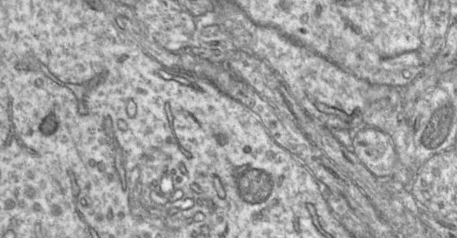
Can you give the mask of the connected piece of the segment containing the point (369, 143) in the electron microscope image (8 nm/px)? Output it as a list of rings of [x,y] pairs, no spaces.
[[[361,126],[353,132],[352,151],[366,168],[379,179],[389,179],[397,162],[391,137],[385,132]]]

